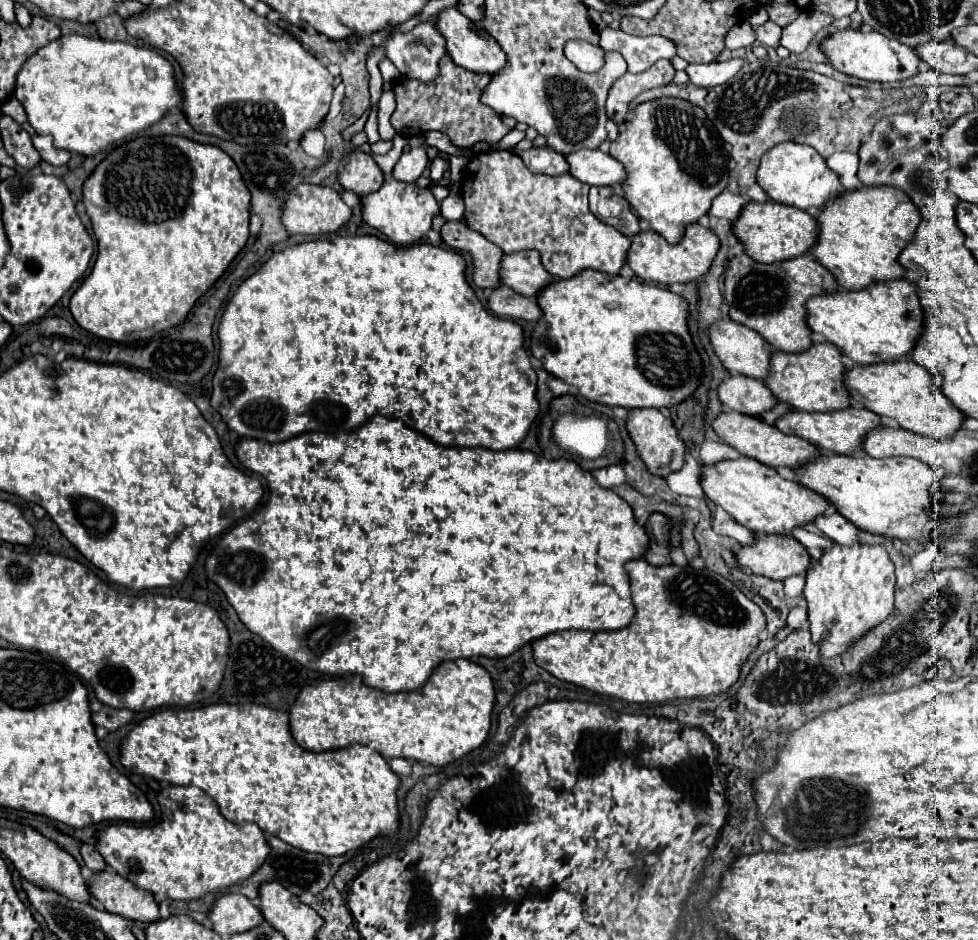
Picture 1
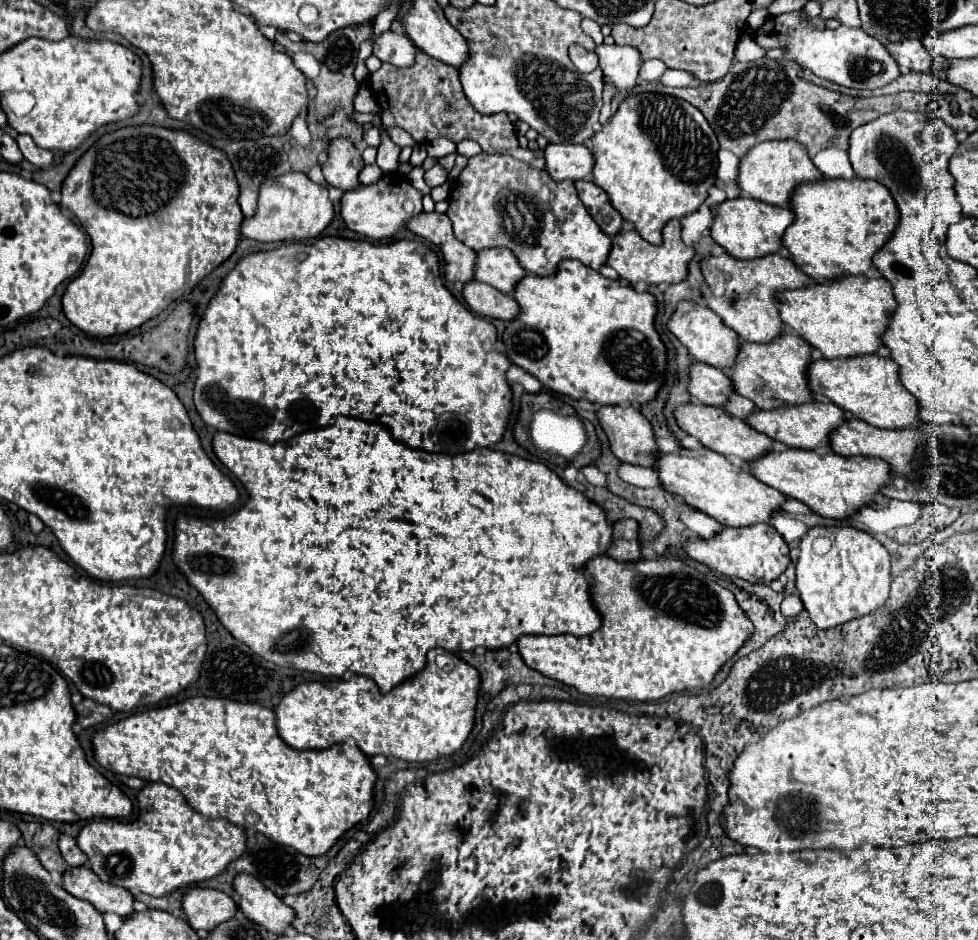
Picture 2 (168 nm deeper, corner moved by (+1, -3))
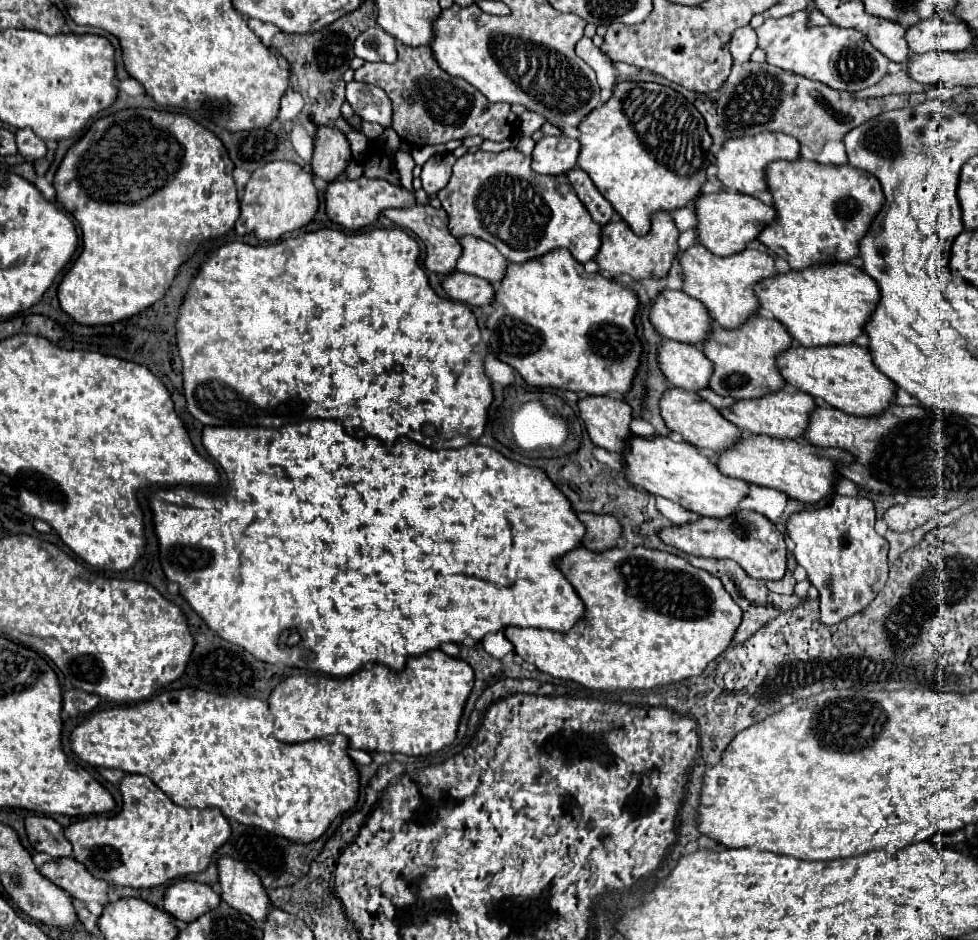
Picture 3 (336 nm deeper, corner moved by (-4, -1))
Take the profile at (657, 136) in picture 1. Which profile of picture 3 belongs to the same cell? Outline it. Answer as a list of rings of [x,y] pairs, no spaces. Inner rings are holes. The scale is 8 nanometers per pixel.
[[[620,81],[614,87],[612,99],[596,107],[578,129],[582,131],[578,139],[582,145],[578,167],[590,175],[598,191],[612,203],[636,235],[648,233],[648,219],[652,219],[656,211],[676,211],[700,197],[700,187],[706,183],[706,169],[712,165],[712,137],[708,135],[708,127],[700,111],[696,111],[696,107],[672,87],[642,81]],[[642,139],[654,139],[654,157]]]

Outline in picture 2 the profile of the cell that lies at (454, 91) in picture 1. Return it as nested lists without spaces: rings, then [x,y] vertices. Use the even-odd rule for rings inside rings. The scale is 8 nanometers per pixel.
[[[421,51],[415,55],[415,63],[411,67],[399,69],[383,63],[375,73],[369,75],[369,87],[381,105],[383,125],[403,127],[417,143],[429,143],[439,137],[447,137],[455,143],[463,139],[473,139],[487,153],[511,155],[519,161],[527,161],[535,169],[543,169],[543,151],[521,149],[517,145],[515,127],[507,115],[483,115],[469,105],[459,85],[459,71],[453,65],[433,59]]]

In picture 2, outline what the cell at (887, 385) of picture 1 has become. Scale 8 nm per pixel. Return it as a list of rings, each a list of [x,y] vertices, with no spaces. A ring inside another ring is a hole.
[[[857,355],[847,359],[817,359],[807,367],[807,383],[815,395],[825,395],[831,403],[849,411],[853,417],[863,419],[865,423],[881,429],[907,429],[911,425],[919,425],[919,405],[915,397],[901,385],[897,365],[891,359],[883,359],[879,355]]]

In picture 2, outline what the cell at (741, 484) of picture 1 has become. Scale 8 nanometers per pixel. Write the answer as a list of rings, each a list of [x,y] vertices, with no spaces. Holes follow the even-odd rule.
[[[705,447],[695,451],[679,449],[675,453],[659,451],[659,459],[655,459],[653,467],[659,475],[661,487],[667,493],[681,497],[687,505],[697,511],[703,511],[725,527],[747,527],[755,523],[767,523],[771,513],[777,511],[787,499],[783,493],[755,479],[747,469],[729,463],[723,455]]]

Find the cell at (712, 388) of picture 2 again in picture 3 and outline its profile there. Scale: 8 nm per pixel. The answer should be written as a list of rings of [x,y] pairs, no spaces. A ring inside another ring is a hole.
[[[666,339],[662,341],[658,361],[662,373],[674,387],[686,391],[702,391],[710,387],[708,379],[712,377],[712,361],[702,349]]]

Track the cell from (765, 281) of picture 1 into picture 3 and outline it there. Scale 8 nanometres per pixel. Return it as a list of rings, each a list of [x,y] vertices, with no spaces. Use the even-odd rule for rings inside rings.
[[[694,245],[680,253],[678,261],[686,275],[684,293],[702,301],[708,307],[712,319],[724,329],[742,327],[752,315],[758,315],[760,301],[756,299],[754,285],[778,275],[774,257],[758,249],[744,249],[732,257],[718,257],[712,255],[704,245]]]

